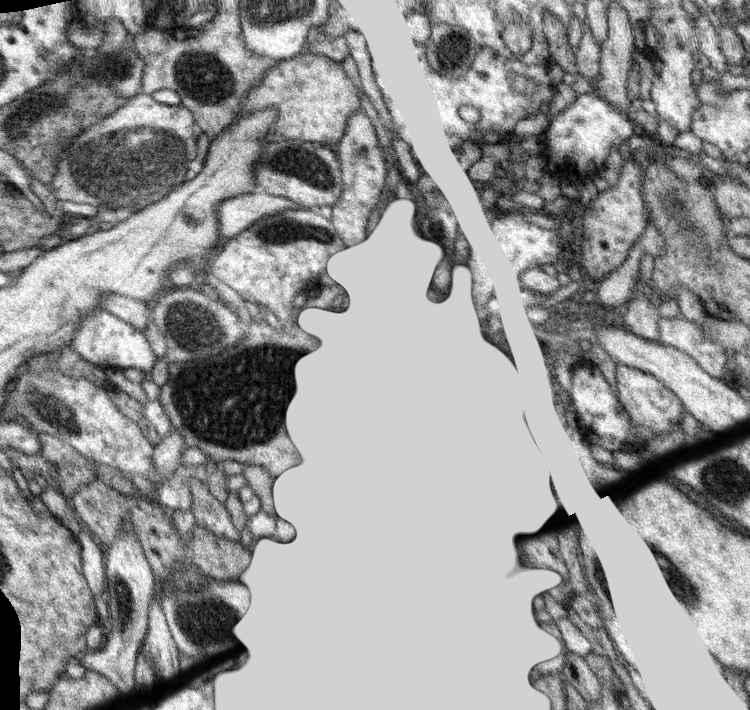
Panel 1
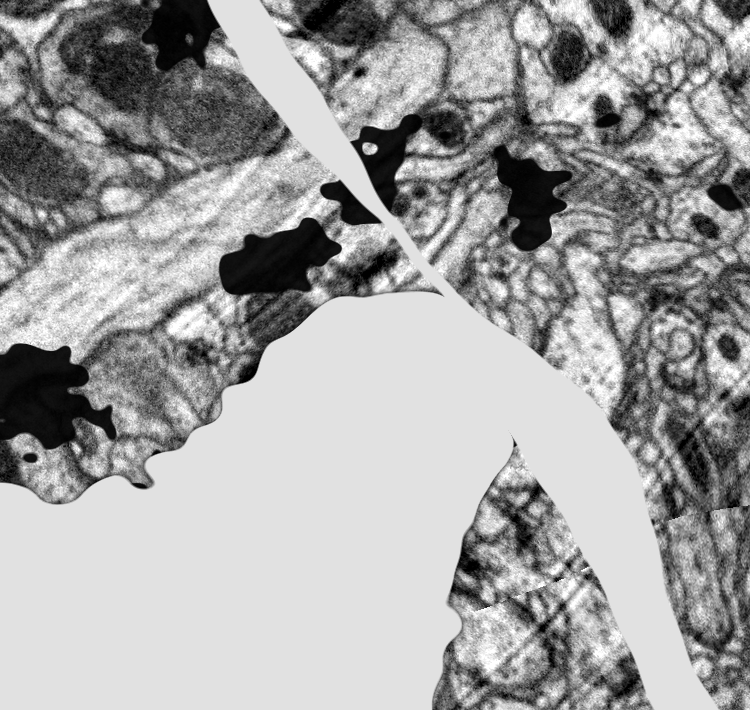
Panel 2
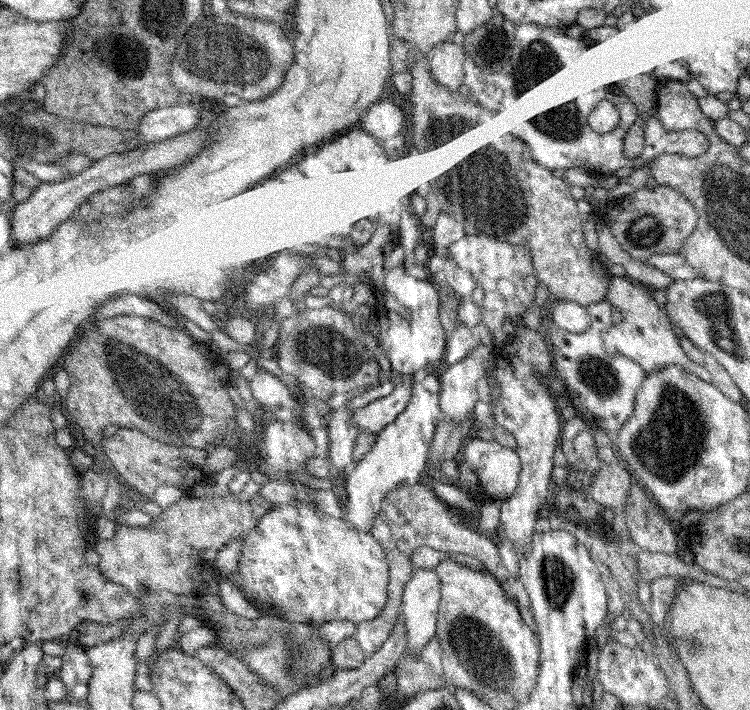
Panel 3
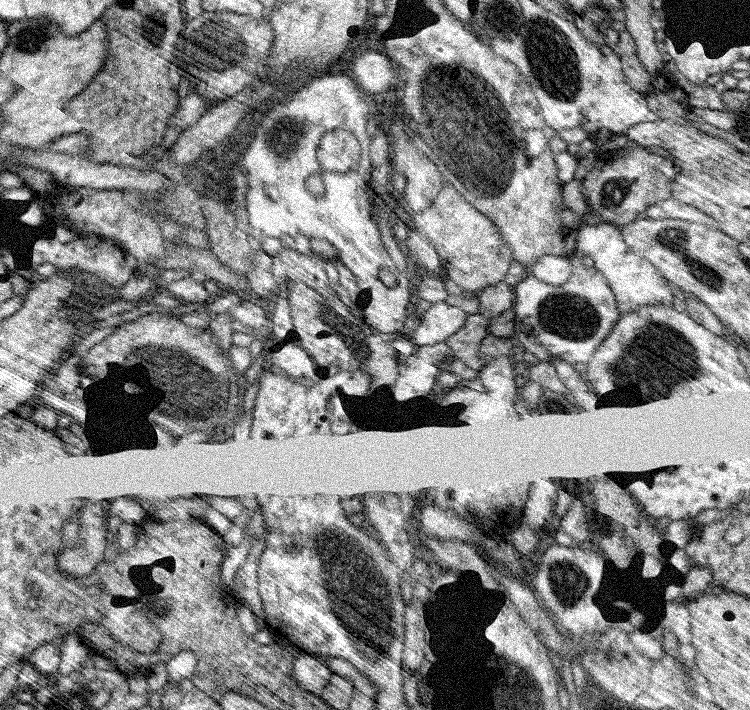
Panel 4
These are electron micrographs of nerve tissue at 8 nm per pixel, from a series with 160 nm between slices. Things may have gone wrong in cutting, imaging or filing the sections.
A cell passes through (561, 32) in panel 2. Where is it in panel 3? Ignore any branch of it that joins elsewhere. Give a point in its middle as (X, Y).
(492, 46)

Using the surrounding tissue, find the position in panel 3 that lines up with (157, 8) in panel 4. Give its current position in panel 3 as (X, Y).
(168, 2)

